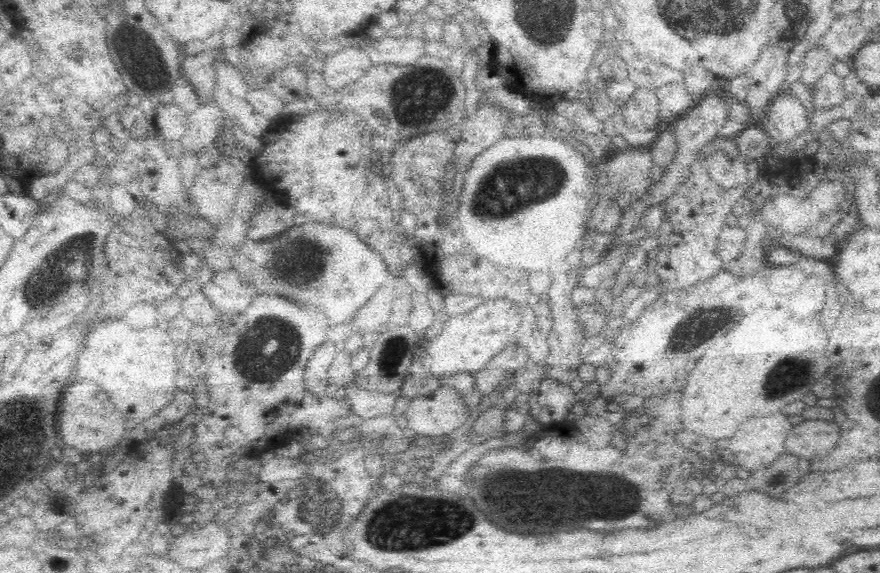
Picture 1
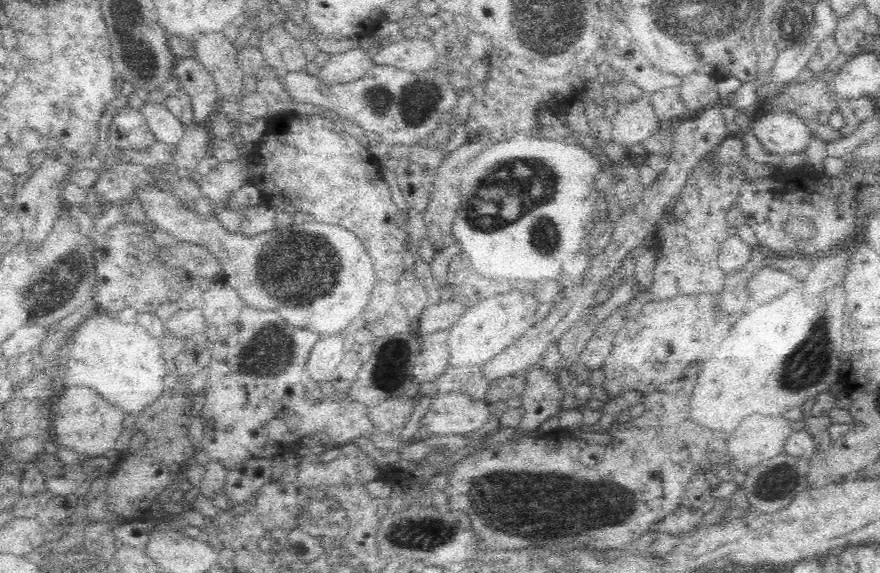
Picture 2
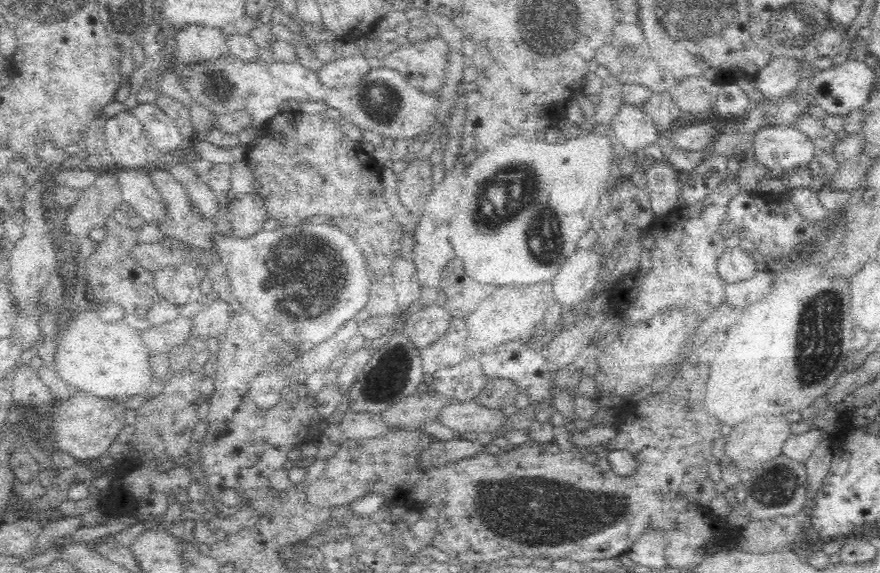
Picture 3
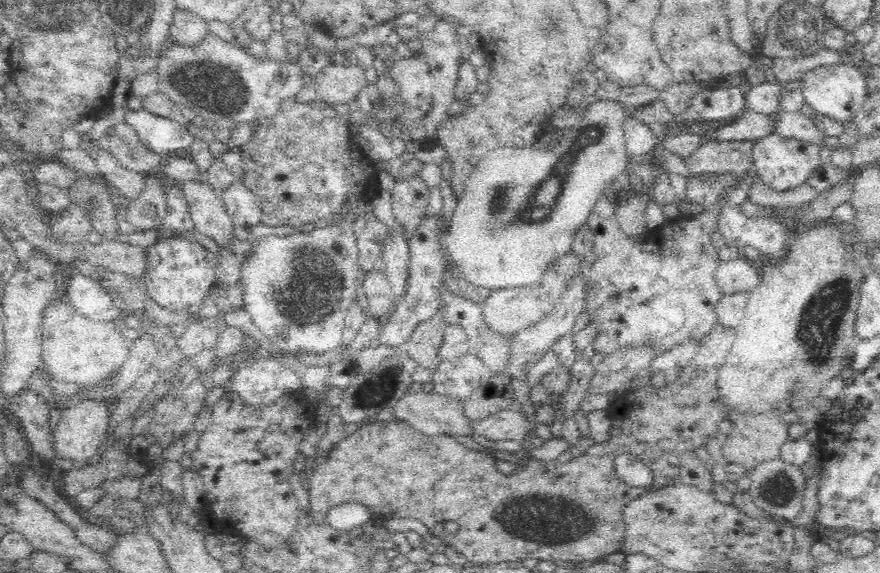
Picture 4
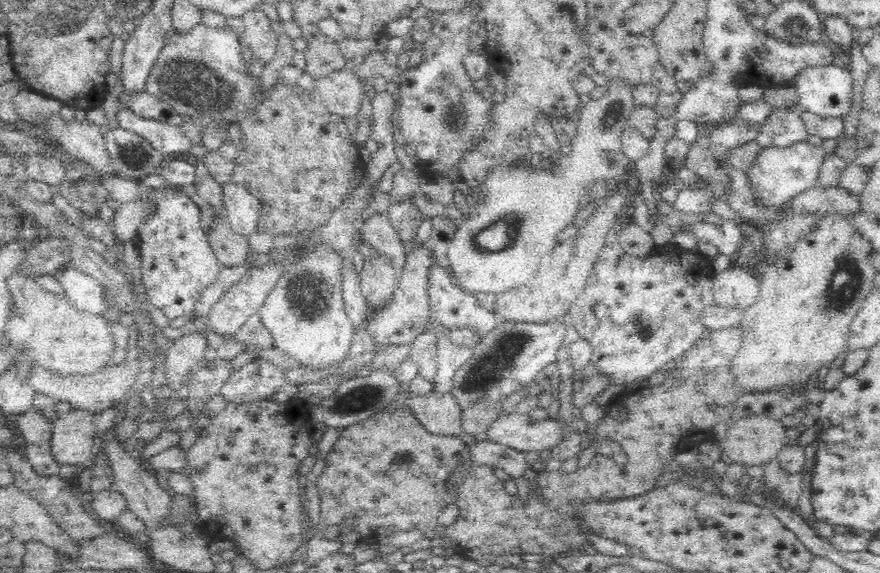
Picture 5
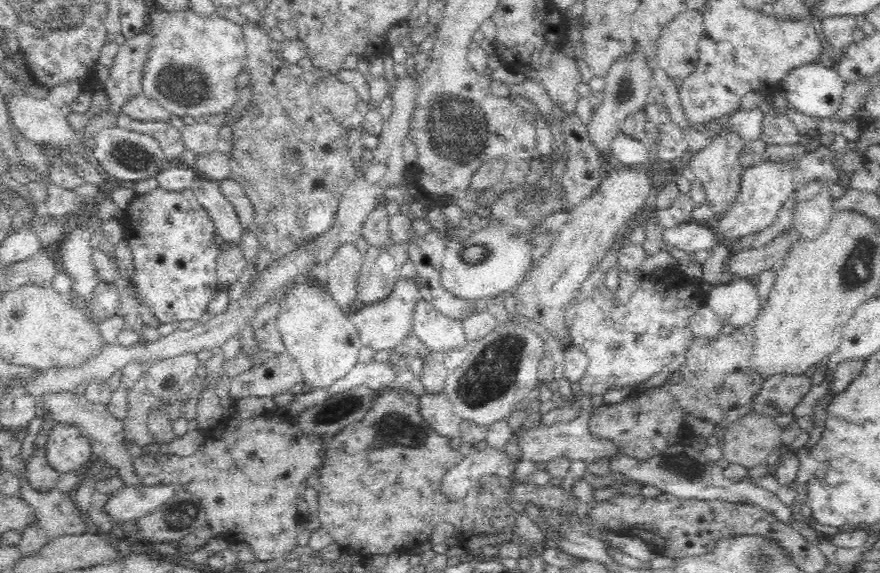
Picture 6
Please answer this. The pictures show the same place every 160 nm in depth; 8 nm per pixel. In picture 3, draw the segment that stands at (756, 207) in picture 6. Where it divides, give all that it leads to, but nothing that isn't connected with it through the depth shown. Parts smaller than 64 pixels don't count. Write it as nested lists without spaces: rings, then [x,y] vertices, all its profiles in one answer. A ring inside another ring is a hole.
[[[793,124],[762,126],[755,133],[753,146],[756,162],[771,168],[772,176],[808,165],[817,152],[810,137]]]

